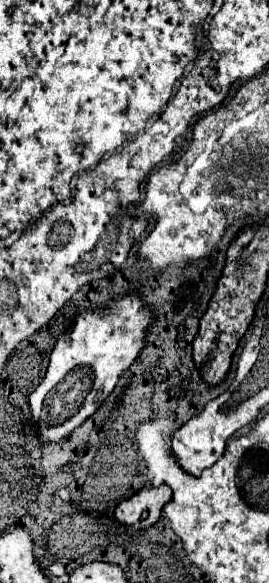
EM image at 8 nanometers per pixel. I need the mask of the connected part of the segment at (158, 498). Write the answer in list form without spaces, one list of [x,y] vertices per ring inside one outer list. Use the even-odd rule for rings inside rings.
[[[167,485],[163,487],[147,487],[133,495],[131,499],[123,501],[115,509],[115,523],[117,525],[139,525],[139,529],[149,529],[157,523],[161,515],[161,507],[171,499],[171,491]]]

